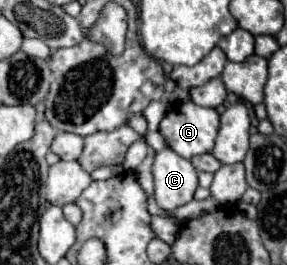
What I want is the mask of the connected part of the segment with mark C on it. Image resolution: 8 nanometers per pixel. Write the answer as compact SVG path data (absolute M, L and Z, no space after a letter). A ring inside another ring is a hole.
M168 147L156 151L152 175L154 197L162 209L170 211L192 201L194 191L198 187L198 177L194 165L188 159L180 157Z

